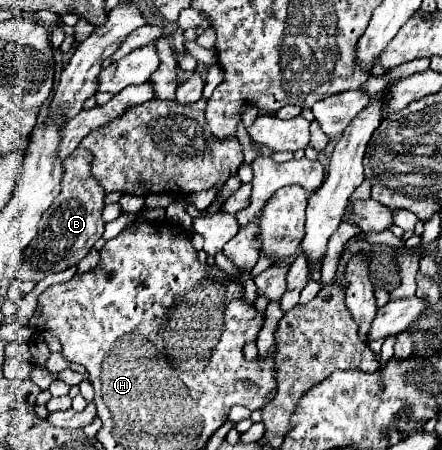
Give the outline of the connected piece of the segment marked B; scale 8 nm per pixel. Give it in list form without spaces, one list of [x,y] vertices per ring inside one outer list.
[[[77,147],[65,161],[63,161],[63,181],[61,181],[61,193],[55,197],[57,201],[47,209],[45,217],[41,219],[41,229],[37,237],[29,243],[29,247],[23,253],[19,279],[21,281],[41,281],[51,273],[65,271],[69,267],[75,267],[95,245],[95,241],[103,235],[103,219],[101,211],[105,207],[103,199],[105,193],[101,185],[93,179],[89,169],[91,153],[83,147]]]

